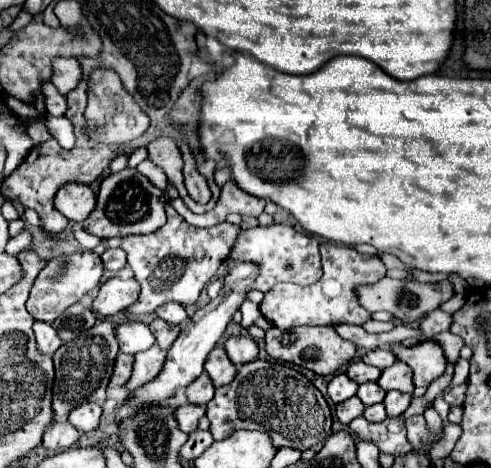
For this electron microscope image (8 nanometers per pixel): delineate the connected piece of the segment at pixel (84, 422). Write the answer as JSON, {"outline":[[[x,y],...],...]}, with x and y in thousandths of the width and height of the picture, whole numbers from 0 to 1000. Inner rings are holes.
{"outline":[[[171,861],[163,870],[155,870],[151,878],[143,878],[138,887],[138,900],[159,917],[159,921],[191,921],[200,912],[200,900],[204,900],[204,865],[196,861]]]}

